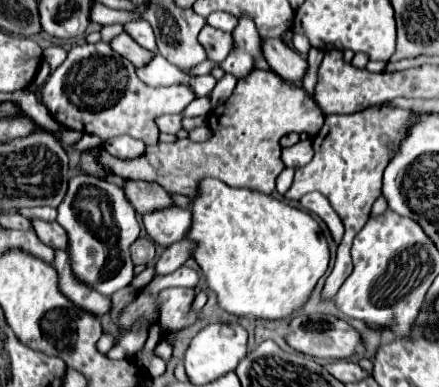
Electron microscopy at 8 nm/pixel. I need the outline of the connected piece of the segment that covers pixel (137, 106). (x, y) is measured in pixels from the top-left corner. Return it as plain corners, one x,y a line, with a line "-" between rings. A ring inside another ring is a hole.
104,41
94,45
76,45
68,51
64,63
56,67
44,83
40,97
50,115
68,129
94,133
102,141
118,135
130,135
146,145
158,143
158,127
154,125
154,117
184,111
186,105
196,99
190,85
148,87
138,81
134,65
130,65
124,57
118,57
118,53
114,53

